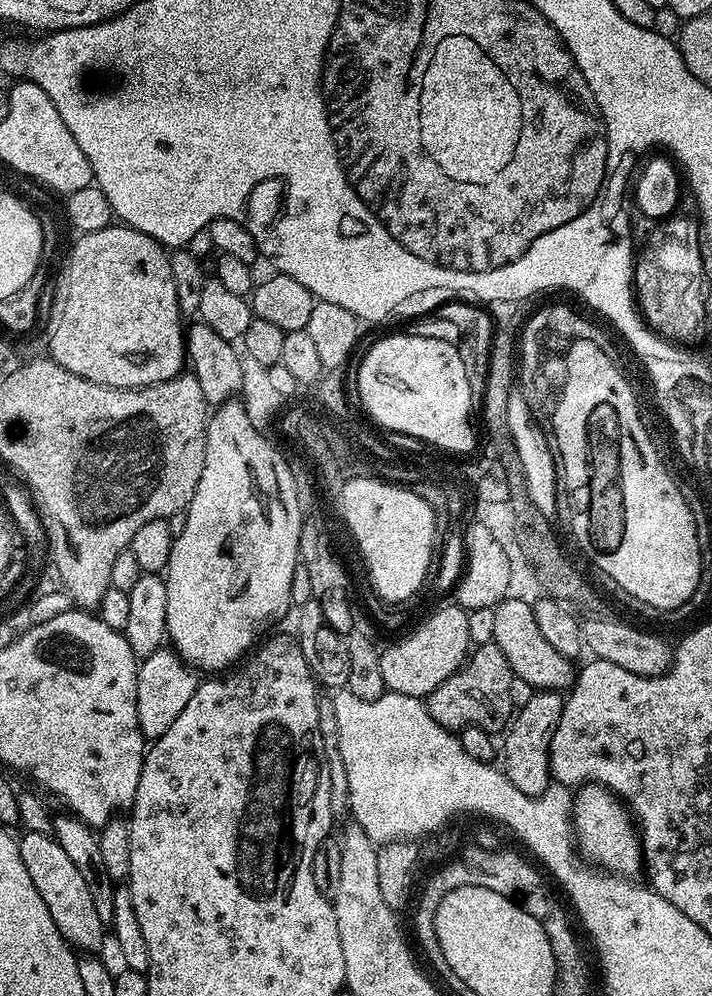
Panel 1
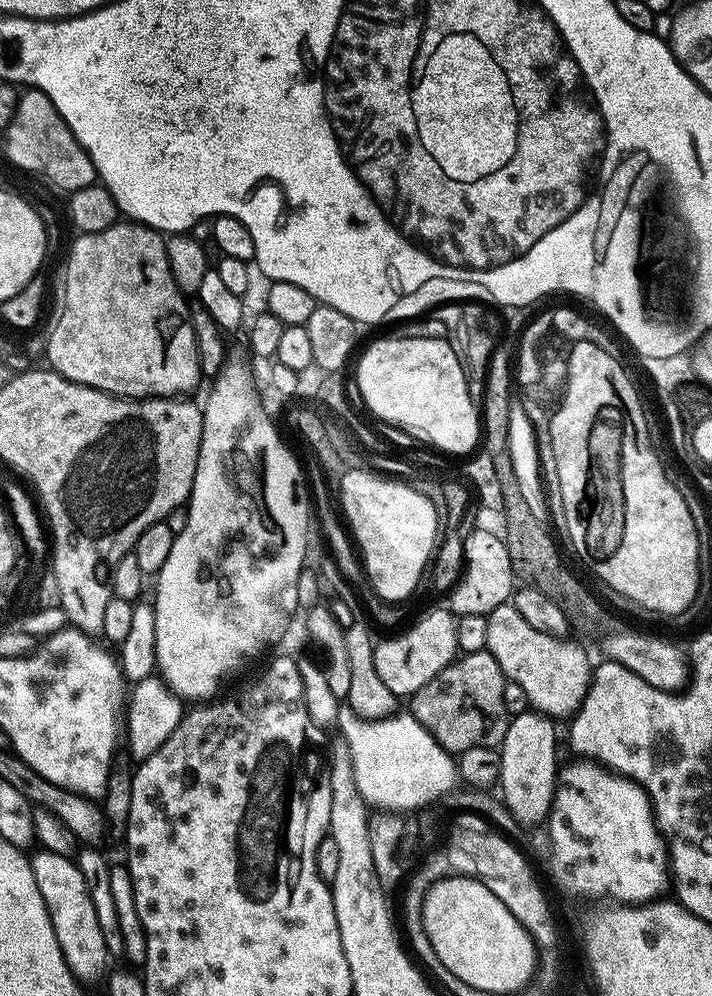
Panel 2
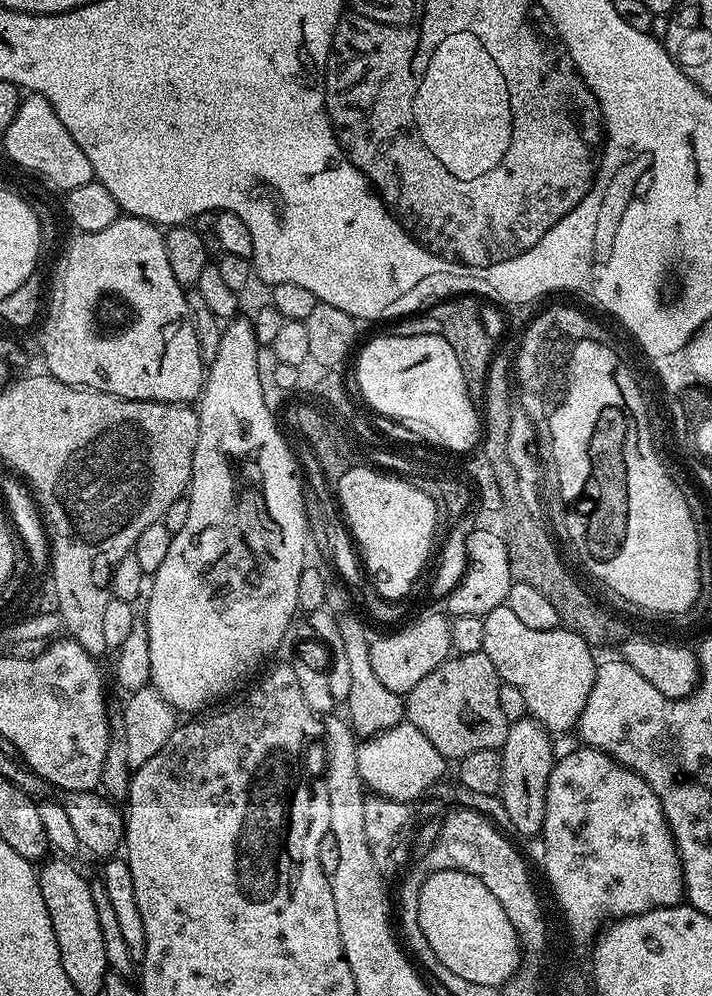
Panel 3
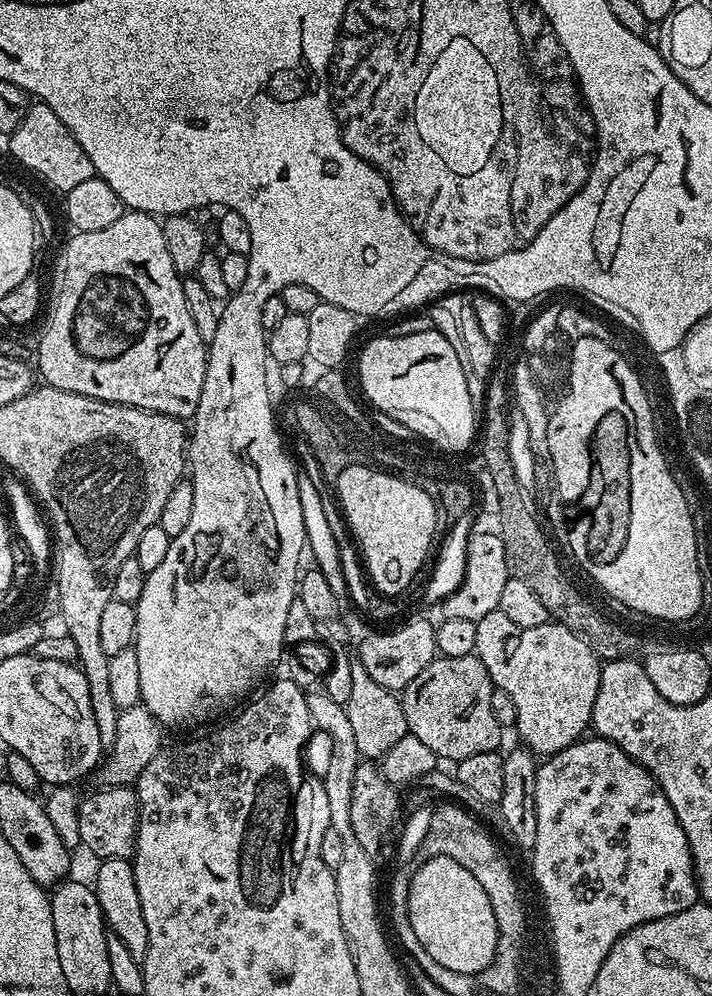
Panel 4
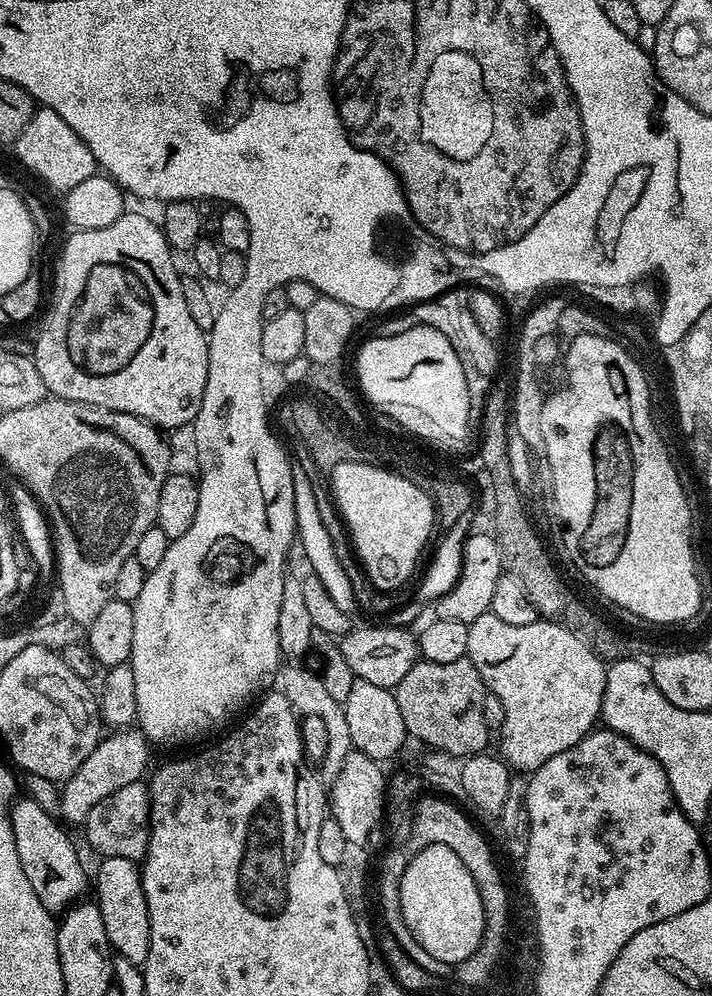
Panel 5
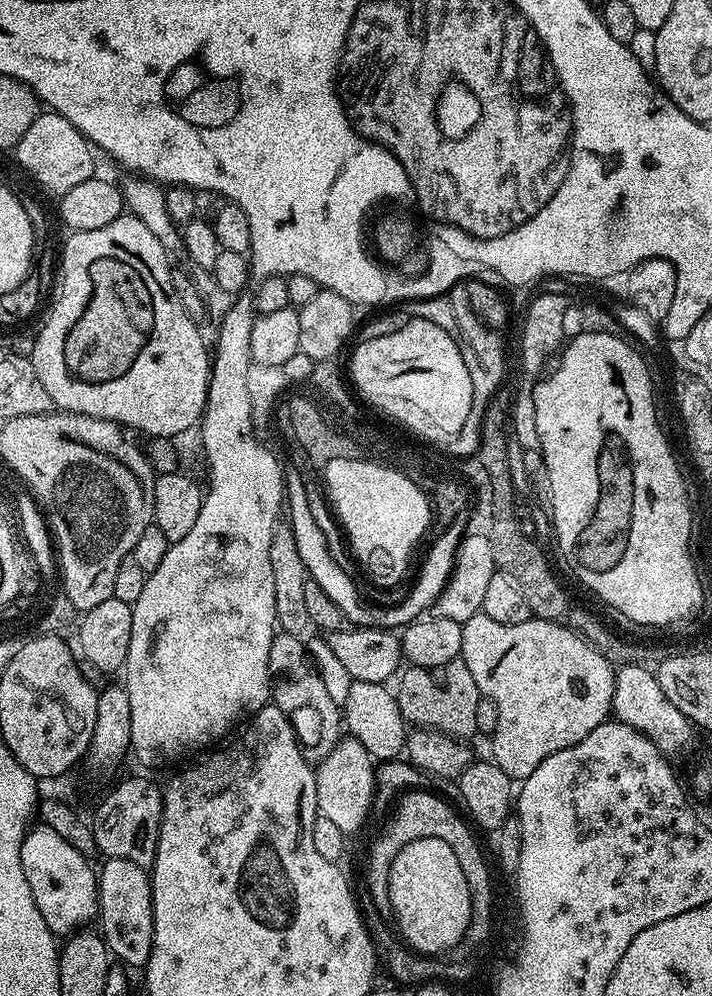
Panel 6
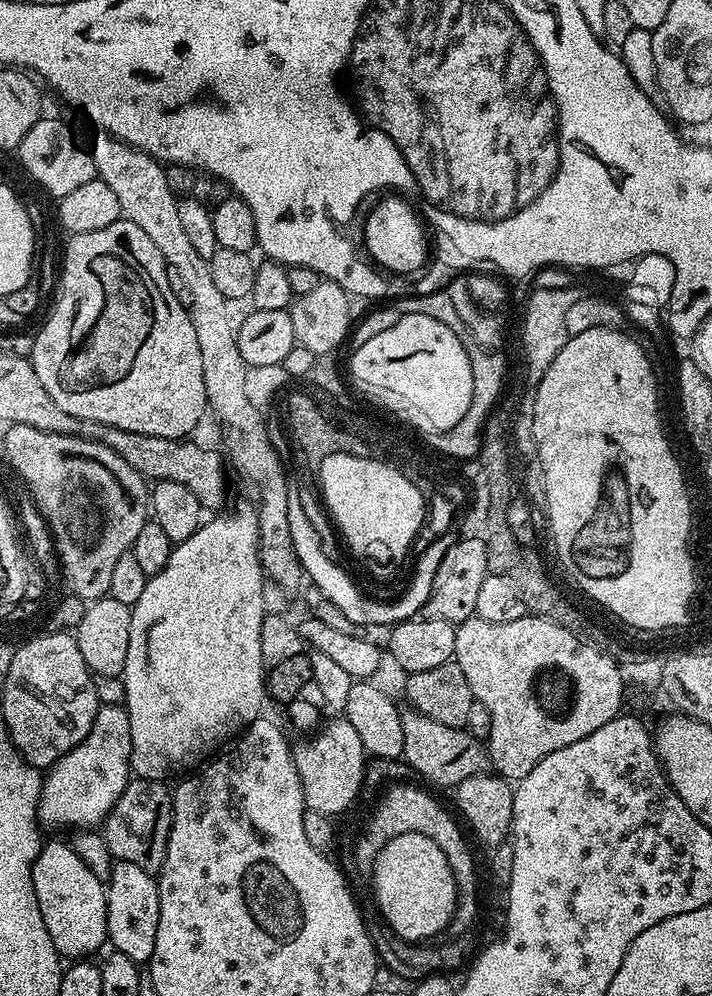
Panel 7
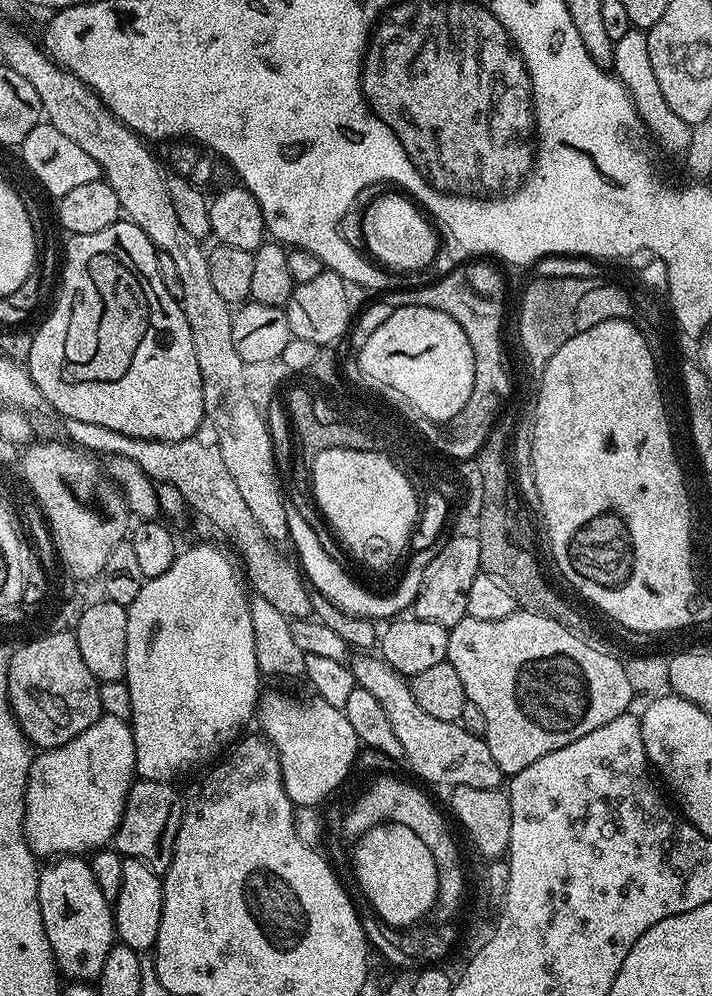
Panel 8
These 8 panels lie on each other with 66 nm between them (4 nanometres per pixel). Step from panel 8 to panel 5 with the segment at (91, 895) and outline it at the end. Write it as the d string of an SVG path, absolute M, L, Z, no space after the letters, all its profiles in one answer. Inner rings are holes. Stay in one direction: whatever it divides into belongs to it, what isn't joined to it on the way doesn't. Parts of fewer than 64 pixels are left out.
M27 798L20 799L17 799L10 809L18 862L30 886L34 886L38 902L42 902L42 906L46 906L50 913L63 913L83 897L80 895L84 892L84 864L80 861L71 838L64 833L65 825L56 816L46 814L46 810L38 806L38 802Z

